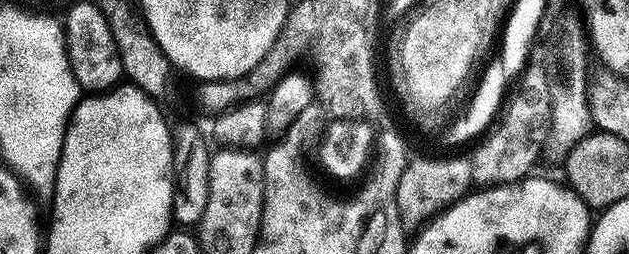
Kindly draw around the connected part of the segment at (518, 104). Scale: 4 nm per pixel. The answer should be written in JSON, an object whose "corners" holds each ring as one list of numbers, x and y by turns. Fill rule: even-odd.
{"corners":[[532,65,527,68,518,84,520,92,507,100,498,122,475,144,476,152,471,152,473,184,494,187,505,183,519,183,531,172,528,170,535,165,536,158,542,155,542,148,546,143,546,128,550,123,551,80]]}

